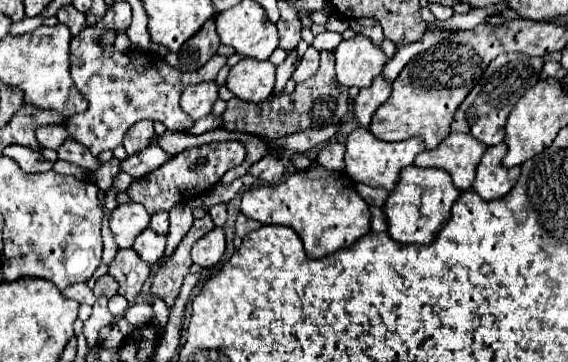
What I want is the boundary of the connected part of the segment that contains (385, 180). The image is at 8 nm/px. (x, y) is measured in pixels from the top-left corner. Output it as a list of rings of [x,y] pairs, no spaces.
[[[357,128],[349,134],[349,140],[347,140],[347,152],[345,152],[347,174],[355,182],[363,182],[373,188],[385,188],[387,192],[391,192],[399,182],[401,168],[411,166],[415,156],[423,150],[425,150],[425,144],[421,138],[409,138],[403,142],[383,142],[375,138],[367,128]]]

